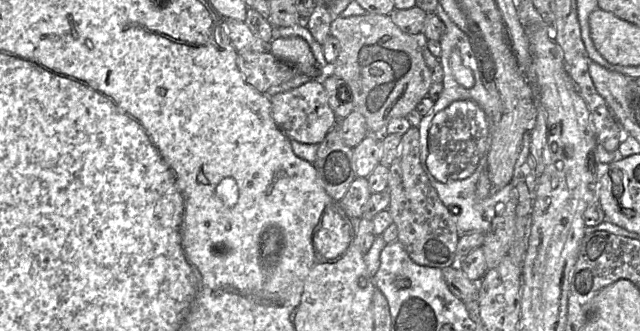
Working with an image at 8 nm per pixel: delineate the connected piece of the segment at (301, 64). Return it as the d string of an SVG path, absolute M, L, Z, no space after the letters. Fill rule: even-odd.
M301 37L273 38L268 51L277 59L293 65L300 74L311 78L324 76L309 45Z

